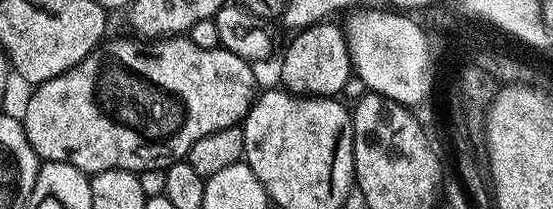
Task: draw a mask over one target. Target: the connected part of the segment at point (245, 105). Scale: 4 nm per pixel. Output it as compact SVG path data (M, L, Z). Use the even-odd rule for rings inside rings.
M125 35L118 36L118 41L102 40L101 44L91 50L73 69L68 69L66 73L58 77L52 77L50 81L44 81L42 85L36 86L30 92L33 94L30 95L29 102L25 105L23 124L27 139L42 162L68 161L70 165L74 165L78 171L86 175L112 169L129 169L135 174L142 173L145 169L166 170L176 161L186 160L191 147L196 141L203 139L203 135L211 135L211 131L223 131L227 127L241 125L244 122L259 93L257 77L253 74L254 66L250 62L244 61L239 55L220 47L215 49L195 47L195 43L191 43L188 36L185 35L156 39L134 39L132 36L129 36L130 38L123 36Z

